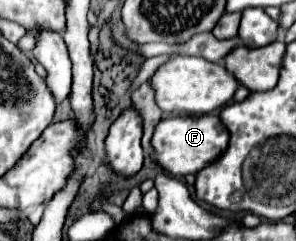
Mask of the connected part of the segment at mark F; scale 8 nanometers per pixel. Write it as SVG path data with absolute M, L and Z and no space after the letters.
M216 113L210 115L188 115L188 117L166 117L162 119L152 133L152 147L156 163L168 175L188 175L198 173L202 167L216 161L222 151L228 147L228 131L224 129L220 117Z

